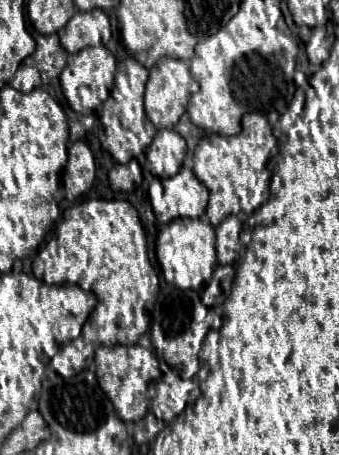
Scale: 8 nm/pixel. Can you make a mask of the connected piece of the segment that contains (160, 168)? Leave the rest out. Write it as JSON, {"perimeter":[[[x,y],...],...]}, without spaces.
{"perimeter":[[[158,130],[146,150],[150,172],[158,178],[170,178],[182,168],[186,156],[186,142],[174,130]]]}

